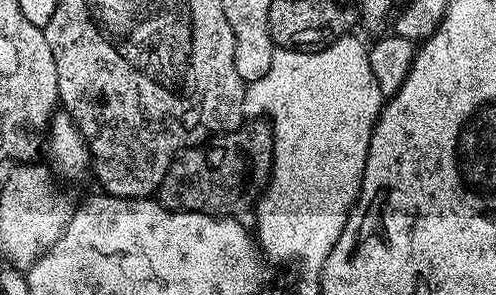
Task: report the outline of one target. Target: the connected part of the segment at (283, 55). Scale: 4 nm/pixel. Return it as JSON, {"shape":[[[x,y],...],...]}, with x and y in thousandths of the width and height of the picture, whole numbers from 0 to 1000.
{"shape":[[[700,119],[677,132],[665,153],[655,153],[651,166],[635,166],[631,173],[554,163],[548,186],[548,227],[540,227],[540,254],[532,254],[532,268],[516,268],[496,288],[492,363],[488,366],[490,386],[504,403],[536,400],[552,437],[552,556],[544,566],[544,610],[516,695],[516,725],[520,722],[516,814],[530,861],[546,888],[595,885],[603,898],[601,925],[609,939],[625,939],[631,925],[635,936],[637,915],[669,851],[677,810],[685,803],[685,783],[694,769],[698,732],[706,725],[708,708],[714,705],[716,681],[722,678],[734,566],[742,539],[742,498],[750,471],[750,444],[754,441],[754,420],[762,410],[762,393],[770,386],[774,322],[750,254],[740,156],[736,149],[730,156],[718,129],[720,122]]]}

